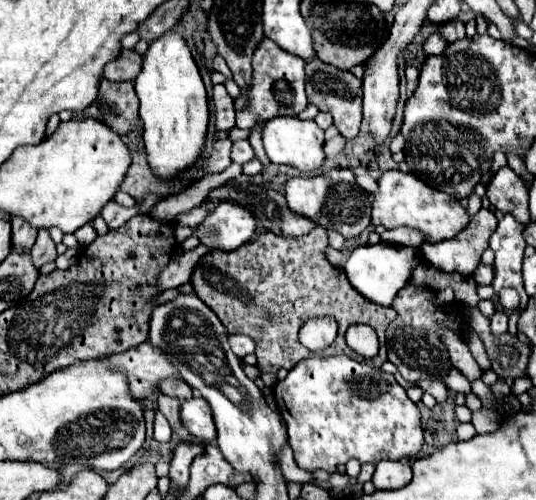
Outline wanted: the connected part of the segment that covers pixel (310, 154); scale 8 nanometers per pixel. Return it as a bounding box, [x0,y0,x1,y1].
[261,117,325,173]

